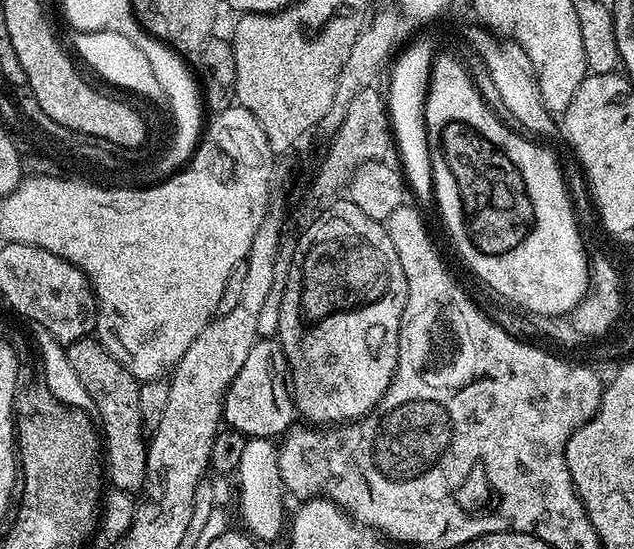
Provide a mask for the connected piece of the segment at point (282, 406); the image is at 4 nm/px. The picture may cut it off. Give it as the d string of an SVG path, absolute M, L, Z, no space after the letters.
M272 337L261 338L254 343L243 368L233 378L232 385L226 391L223 420L228 427L234 427L246 437L274 439L285 434L293 426L295 419L296 408L282 344Z

